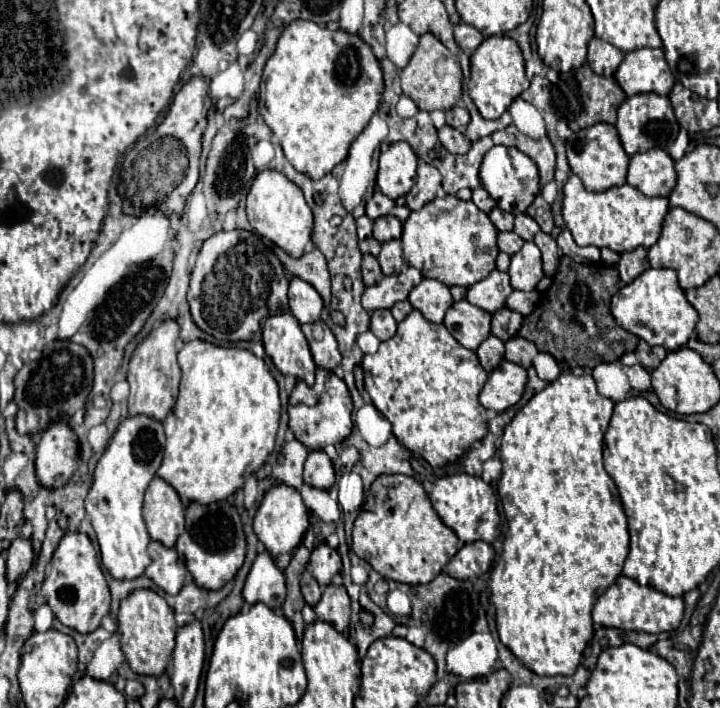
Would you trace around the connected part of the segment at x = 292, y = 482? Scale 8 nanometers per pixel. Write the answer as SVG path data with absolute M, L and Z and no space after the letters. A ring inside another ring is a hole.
M296 439L288 441L278 455L276 465L272 467L270 479L274 483L284 483L288 487L300 489L302 487L302 467L304 467L306 457L308 457L308 449L300 441Z

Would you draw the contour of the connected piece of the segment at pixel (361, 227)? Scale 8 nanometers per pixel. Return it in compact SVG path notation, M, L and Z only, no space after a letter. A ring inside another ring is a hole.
M362 215L360 219L356 219L356 227L358 227L358 239L370 237L370 235L372 235L372 225L374 225L374 221L372 221L372 219L368 219L366 215Z

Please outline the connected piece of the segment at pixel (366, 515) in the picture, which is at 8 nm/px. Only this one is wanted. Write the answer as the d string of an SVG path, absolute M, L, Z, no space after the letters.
M380 475L370 485L370 491L362 509L366 511L360 511L352 529L352 551L360 559L368 561L370 567L384 579L392 579L392 581L408 583L408 585L430 583L434 577L442 573L448 559L452 559L452 555L460 549L460 541L456 533L440 521L440 517L432 509L432 503L422 483L410 475Z

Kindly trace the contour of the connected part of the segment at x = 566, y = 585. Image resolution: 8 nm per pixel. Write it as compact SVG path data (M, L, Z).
M562 373L554 383L550 383L546 389L536 393L512 419L512 423L504 429L502 443L500 443L500 459L502 459L502 477L498 481L498 495L502 499L502 507L508 519L508 535L504 539L504 549L502 549L502 561L504 565L494 565L490 573L490 601L496 607L496 627L502 645L506 645L530 671L536 675L574 675L574 671L580 665L582 653L592 639L594 633L594 621L592 621L592 607L598 601L598 597L618 579L622 573L622 565L628 555L628 545L630 545L630 535L628 535L628 521L622 509L622 501L616 493L614 481L606 473L602 465L602 447L604 447L604 433L608 429L610 417L612 417L614 401L602 397L596 389L596 381L592 375L582 375L574 377L572 373Z

